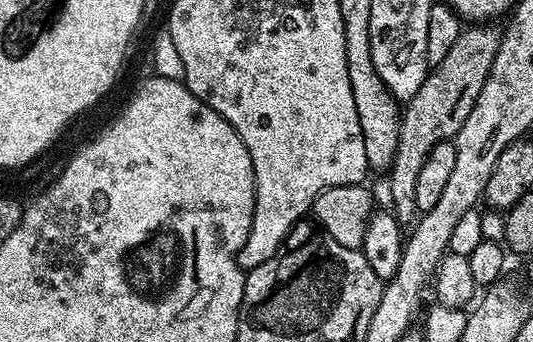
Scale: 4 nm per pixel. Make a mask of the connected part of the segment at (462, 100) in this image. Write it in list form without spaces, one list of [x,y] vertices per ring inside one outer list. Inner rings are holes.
[[[480,22],[475,26],[468,26],[461,31],[460,37],[446,50],[446,58],[435,65],[430,71],[422,86],[418,88],[418,93],[414,98],[406,102],[405,108],[401,113],[398,149],[395,151],[395,158],[388,169],[390,175],[390,198],[392,200],[391,209],[397,220],[402,224],[413,223],[417,217],[415,199],[415,183],[418,182],[419,171],[422,170],[422,163],[426,162],[426,157],[430,150],[438,142],[452,140],[462,130],[462,122],[466,122],[470,110],[474,110],[474,102],[478,102],[478,94],[482,94],[482,86],[486,86],[486,78],[490,74],[490,66],[494,66],[494,54],[498,54],[500,45],[499,27],[495,28],[495,23]]]

